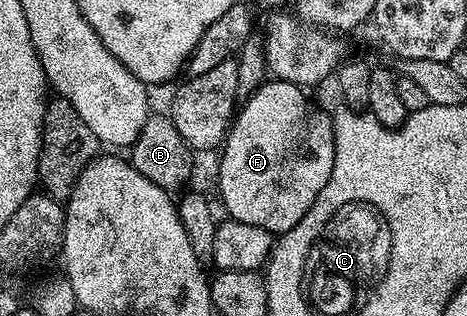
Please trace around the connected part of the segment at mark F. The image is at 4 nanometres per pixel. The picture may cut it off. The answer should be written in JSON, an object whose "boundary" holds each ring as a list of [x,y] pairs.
{"boundary":[[[268,79],[234,113],[227,139],[221,145],[223,157],[219,160],[219,196],[230,219],[261,226],[272,234],[293,230],[301,218],[317,202],[325,182],[329,182],[335,161],[335,125],[298,84]]]}

